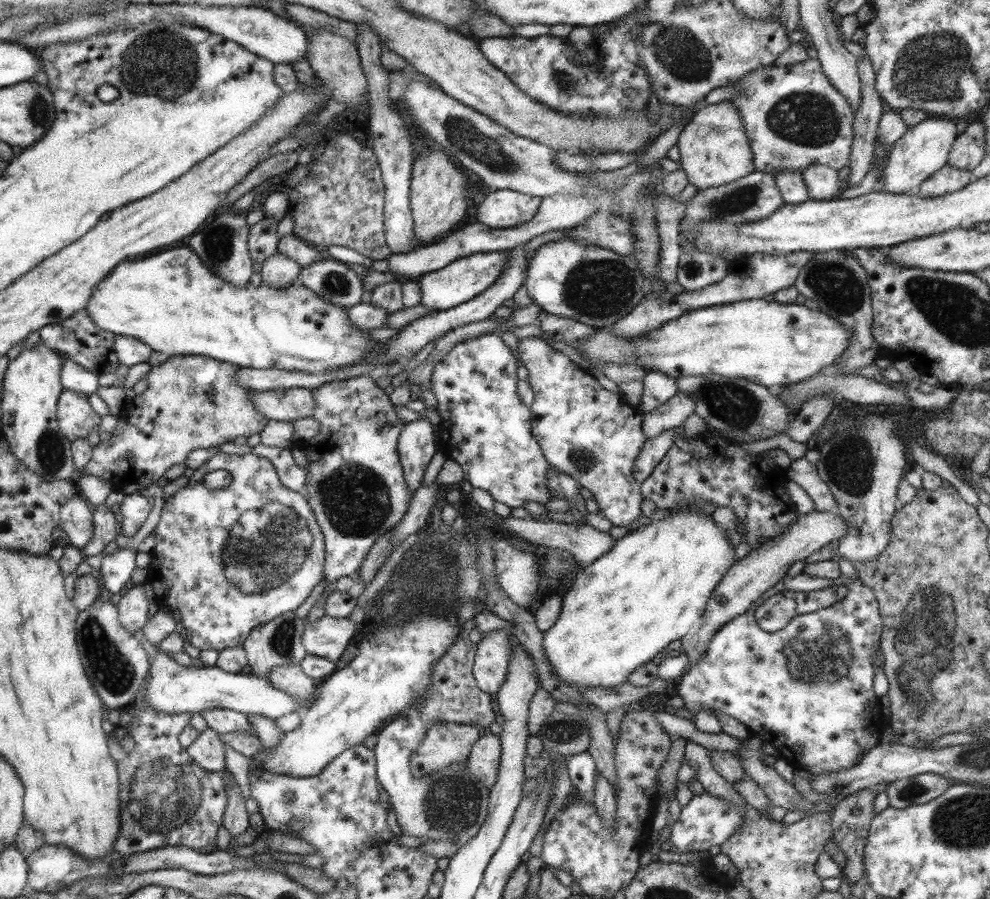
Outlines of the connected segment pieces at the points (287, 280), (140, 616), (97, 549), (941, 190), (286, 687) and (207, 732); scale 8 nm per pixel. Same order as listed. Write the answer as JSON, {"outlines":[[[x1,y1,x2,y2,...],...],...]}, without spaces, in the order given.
{"outlines":[[[275,252,273,256,269,256,263,262,261,278,263,278,263,284,267,284,275,290,281,290,281,288,287,288,299,276,301,270,303,270,303,266,297,264,293,258,285,256,281,252]],[[131,584,129,590,123,594,121,602,117,604,119,622,129,634,141,630,147,624,147,606,149,606,149,600,145,598,143,584,137,584,137,586]],[[103,502,103,504,97,504,91,508,93,512,93,538,91,542,87,544,87,548,81,550,81,554,87,558,87,556,97,556,101,554,109,542,115,540,115,512,117,510,109,510,109,506]],[[943,166,935,174,931,174,931,178,923,180,923,184,919,184,917,192,913,194,917,194,917,198,939,198,963,190,969,182,971,182,971,172,957,170,953,166]],[[279,666,273,668,269,674,271,678,267,678,267,682,273,688,279,688,285,694,299,698,301,704,307,704,311,698,315,698,315,682,309,676,305,676,301,666]],[[205,728,199,734,199,738,187,748,187,754,191,754,195,764,199,764,207,772,221,772,225,768,225,762,223,762,225,752,223,752,221,738,211,728]]]}

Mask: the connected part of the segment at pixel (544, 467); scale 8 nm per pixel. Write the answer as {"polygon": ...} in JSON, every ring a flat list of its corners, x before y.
{"polygon":[[483,334,459,342,435,368,431,374,431,394,437,400,435,422,437,422,437,452,443,452,447,460,453,460,463,470,463,480,473,488,487,490,487,494,509,508,519,508,529,500,537,504,547,504,553,500,547,488,549,464,543,452,531,436,531,410,527,410,517,398,517,376,511,350,501,342,501,334]]}

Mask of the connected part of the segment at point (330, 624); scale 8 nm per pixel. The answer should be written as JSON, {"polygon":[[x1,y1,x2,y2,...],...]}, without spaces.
{"polygon":[[323,616,317,622,307,624,307,630,303,632,303,646,311,656,337,662,357,626,359,624,353,624,351,618]]}

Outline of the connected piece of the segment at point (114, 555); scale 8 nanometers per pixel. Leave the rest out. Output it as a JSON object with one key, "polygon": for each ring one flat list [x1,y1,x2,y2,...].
{"polygon":[[121,548,121,550,115,550,111,554,107,554,101,562,101,586,105,590,109,590,109,594,117,594,125,584,131,582,129,574,133,572,135,568,135,550,129,550,127,548]]}

